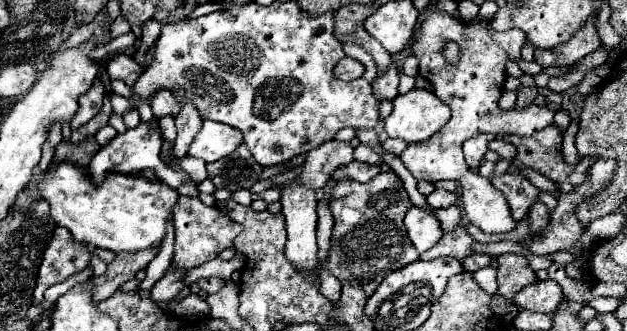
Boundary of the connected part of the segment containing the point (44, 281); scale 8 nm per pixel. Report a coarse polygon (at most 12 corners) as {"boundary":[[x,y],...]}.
{"boundary":[[55,227],[43,253],[33,303],[91,261],[89,247]]}

